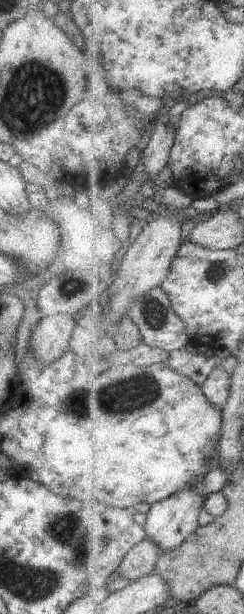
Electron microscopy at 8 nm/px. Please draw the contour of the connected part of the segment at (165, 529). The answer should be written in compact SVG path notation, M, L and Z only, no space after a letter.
M197 485L191 489L179 491L167 500L156 502L150 505L146 513L147 522L145 528L148 532L148 537L160 547L161 554L167 551L180 547L199 527L199 512L204 508L206 497L199 496L195 491Z

